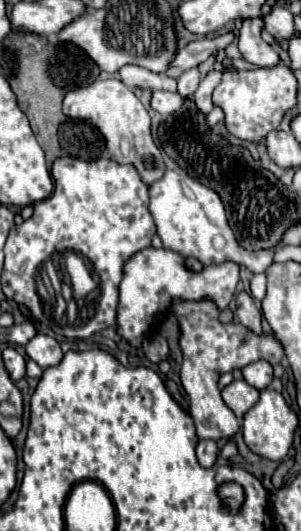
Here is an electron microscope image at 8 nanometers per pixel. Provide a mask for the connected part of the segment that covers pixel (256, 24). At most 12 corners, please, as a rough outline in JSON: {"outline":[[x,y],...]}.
{"outline":[[245,19],[239,51],[257,67],[279,63],[277,51],[261,39],[263,19]]}

